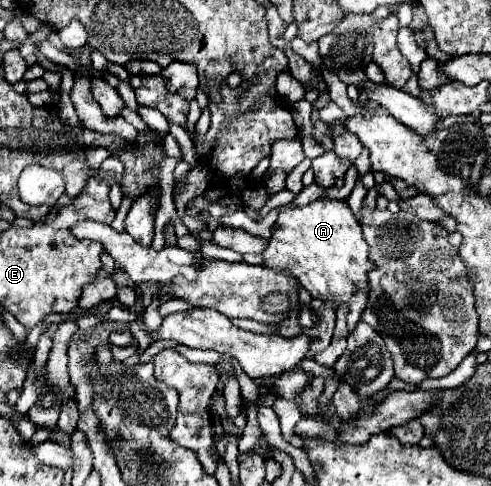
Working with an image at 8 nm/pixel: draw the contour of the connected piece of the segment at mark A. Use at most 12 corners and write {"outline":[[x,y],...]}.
{"outline":[[346,201],[282,207],[264,267],[348,305],[354,333],[374,263]]}

